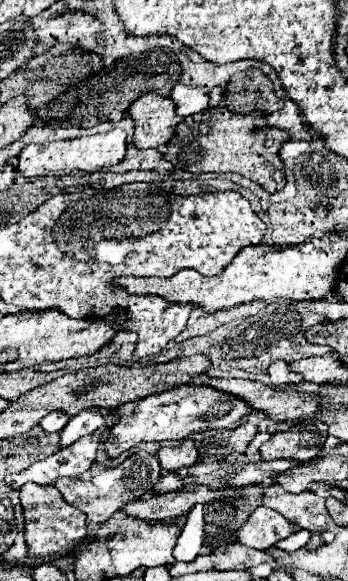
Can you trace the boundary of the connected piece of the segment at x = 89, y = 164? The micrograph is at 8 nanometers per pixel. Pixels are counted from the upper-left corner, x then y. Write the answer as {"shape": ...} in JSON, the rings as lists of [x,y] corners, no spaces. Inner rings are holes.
{"shape":[[[114,128],[104,134],[94,134],[94,136],[82,136],[74,140],[64,140],[64,142],[52,142],[46,146],[38,144],[28,144],[20,152],[18,160],[18,172],[22,176],[64,176],[64,174],[74,174],[74,172],[96,172],[106,166],[118,164],[126,154],[126,132],[122,128]]]}

